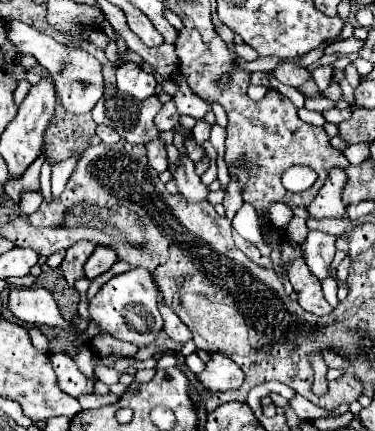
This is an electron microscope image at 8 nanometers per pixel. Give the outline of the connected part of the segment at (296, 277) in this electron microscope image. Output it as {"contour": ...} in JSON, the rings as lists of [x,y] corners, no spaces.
{"contour":[[[296,258],[292,262],[286,264],[286,272],[288,272],[288,280],[294,286],[294,292],[298,294],[298,304],[316,314],[316,316],[326,316],[330,314],[332,306],[328,306],[324,294],[322,294],[322,284],[320,280],[310,272],[310,268],[306,268],[306,262],[302,258]]]}

